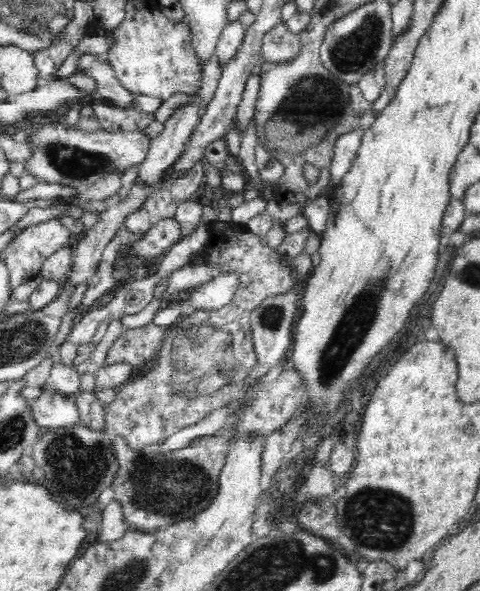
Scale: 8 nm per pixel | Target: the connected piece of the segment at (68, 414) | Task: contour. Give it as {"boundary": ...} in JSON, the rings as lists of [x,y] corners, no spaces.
{"boundary":[[[44,392],[26,403],[41,431],[81,423],[76,401],[64,395]]]}

